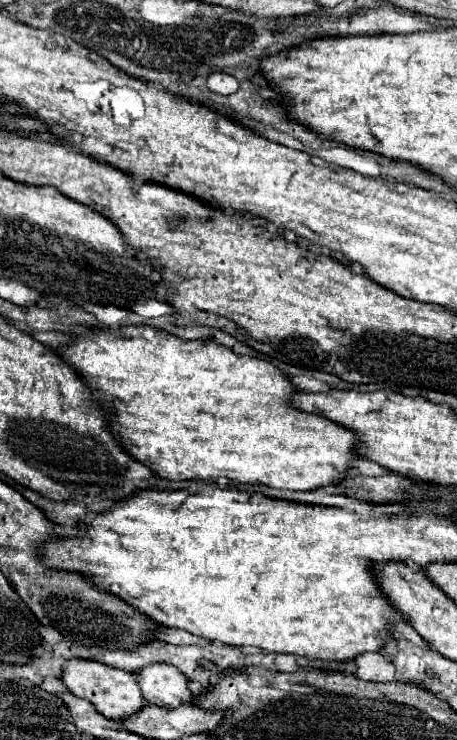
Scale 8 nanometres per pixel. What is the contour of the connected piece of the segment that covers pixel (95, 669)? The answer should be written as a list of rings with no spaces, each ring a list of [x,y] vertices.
[[[85,659],[67,661],[63,667],[61,681],[73,691],[73,695],[91,701],[95,705],[95,709],[99,709],[99,713],[103,713],[107,719],[119,721],[123,717],[131,717],[131,715],[139,713],[139,709],[143,709],[143,705],[147,705],[139,685],[137,685],[135,675],[109,667],[99,661],[85,661]]]

